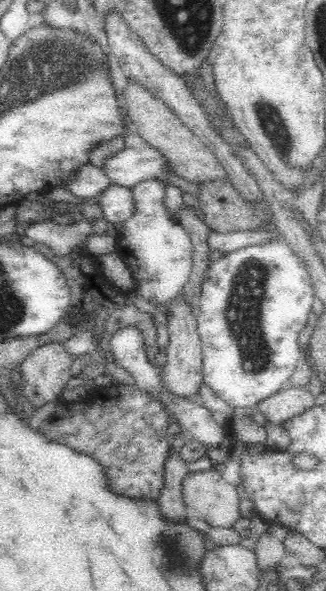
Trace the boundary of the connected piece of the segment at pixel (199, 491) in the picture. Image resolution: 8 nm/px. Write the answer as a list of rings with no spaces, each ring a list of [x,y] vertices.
[[[215,468],[189,471],[182,482],[181,493],[186,506],[192,506],[210,526],[230,528],[241,518],[238,506],[243,494],[240,487],[228,484],[222,476]]]

